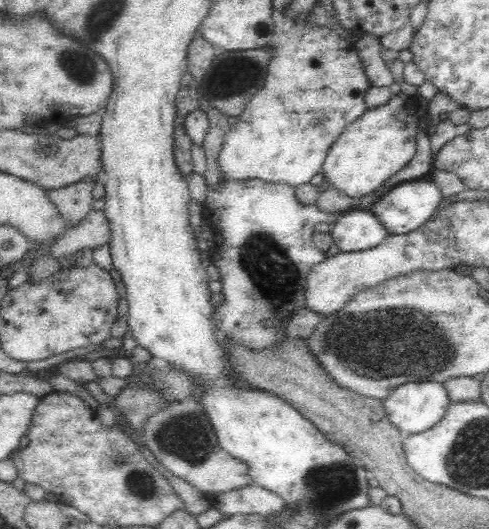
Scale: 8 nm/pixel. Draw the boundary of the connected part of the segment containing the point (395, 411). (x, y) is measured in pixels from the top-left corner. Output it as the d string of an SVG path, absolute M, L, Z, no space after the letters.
M406 382L395 388L382 401L387 418L393 426L396 426L402 436L419 434L423 430L429 430L445 416L447 406L451 399L447 394L445 385L440 382Z

